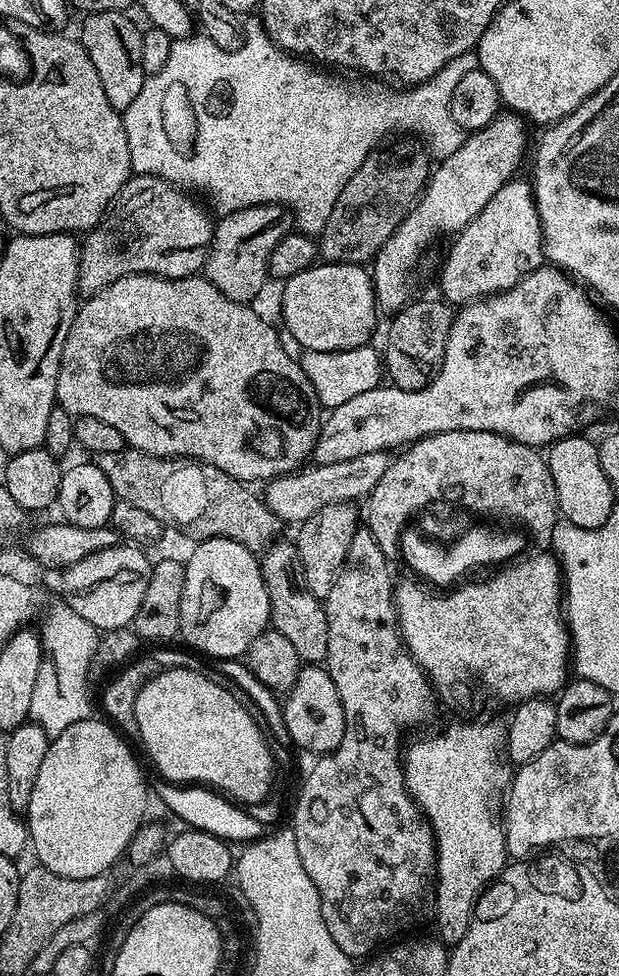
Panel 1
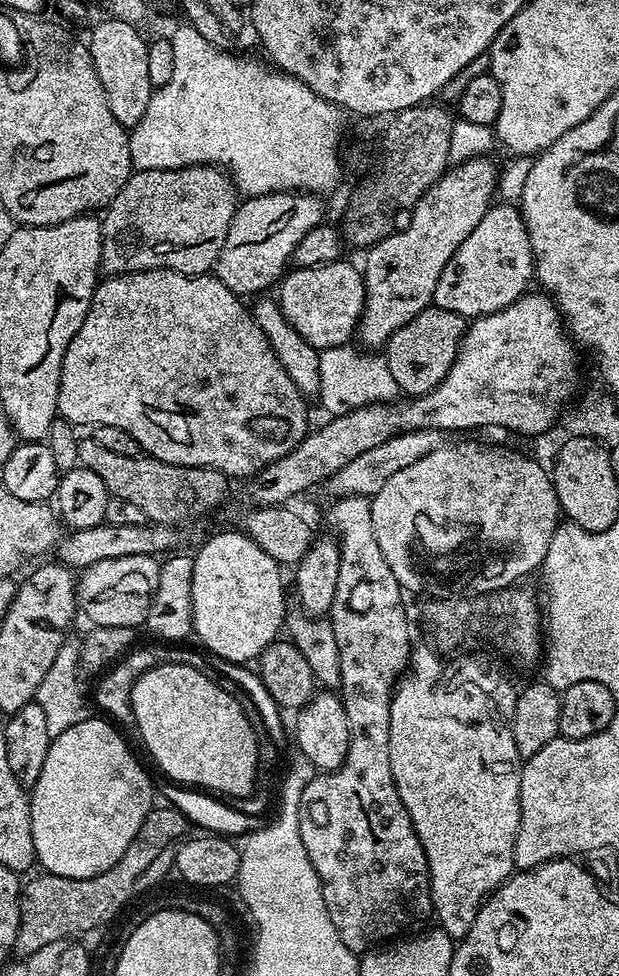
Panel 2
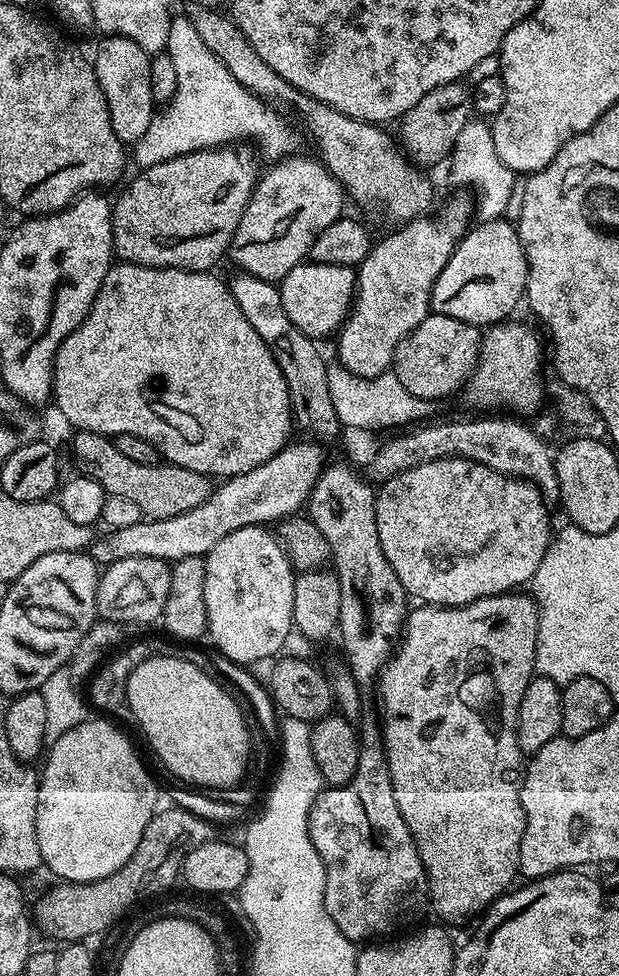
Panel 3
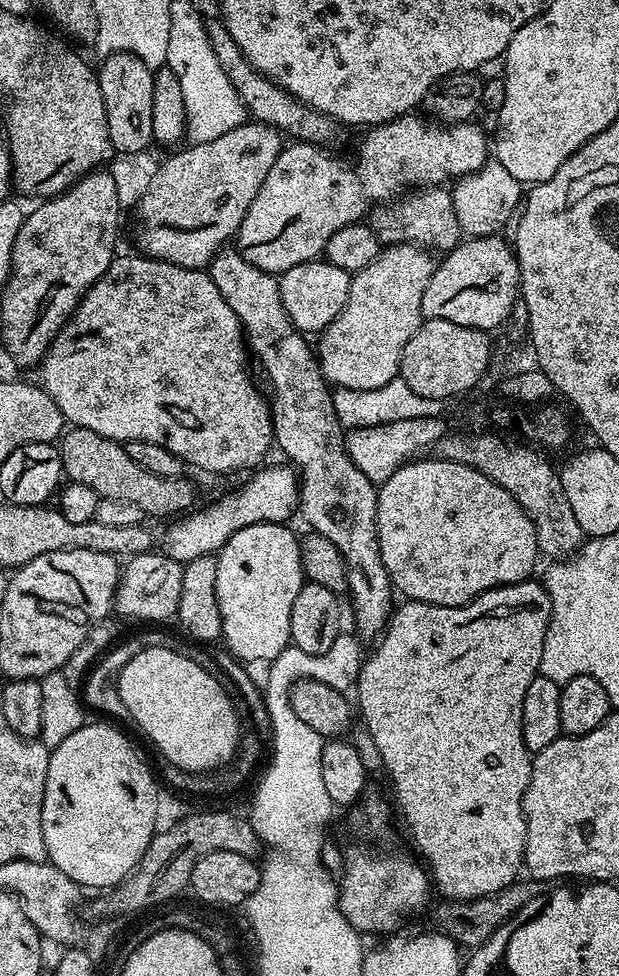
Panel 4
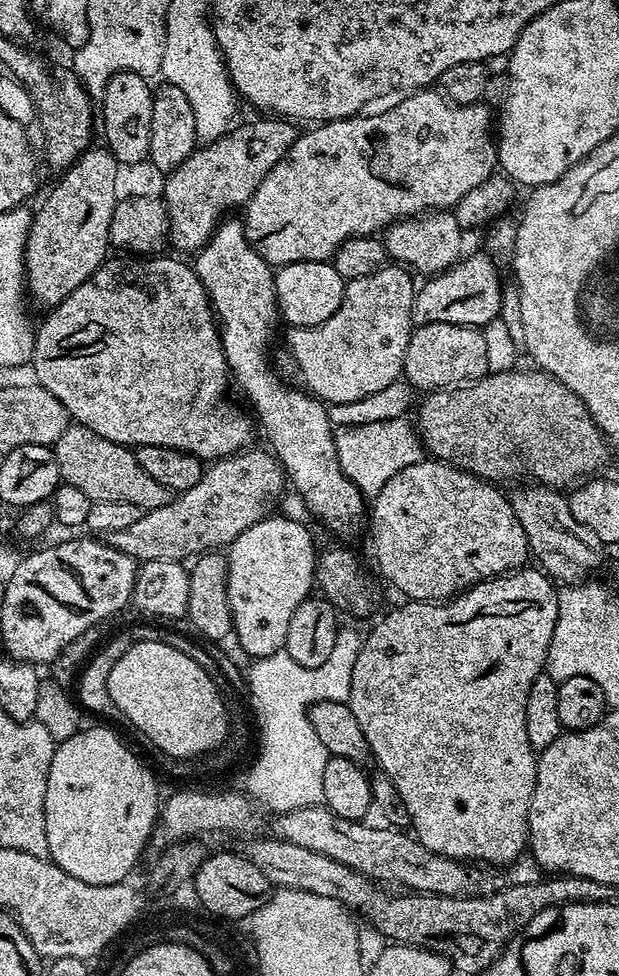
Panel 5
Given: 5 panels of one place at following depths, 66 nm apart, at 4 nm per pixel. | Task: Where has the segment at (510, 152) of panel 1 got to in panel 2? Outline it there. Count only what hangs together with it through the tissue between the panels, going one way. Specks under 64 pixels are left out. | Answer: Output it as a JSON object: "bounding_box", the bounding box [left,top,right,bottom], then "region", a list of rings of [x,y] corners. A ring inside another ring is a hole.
{"bounding_box":[358,156,496,349],"region":[[[486,156],[476,157],[464,164],[449,167],[434,187],[419,199],[404,227],[367,251],[366,264],[362,266],[364,313],[360,316],[358,329],[358,340],[365,344],[360,343],[365,349],[383,349],[394,330],[406,326],[410,318],[414,318],[432,304],[432,295],[437,289],[438,278],[441,277],[446,262],[453,257],[454,251],[466,240],[470,231],[478,226],[495,199],[496,168],[488,159],[490,158]]]}

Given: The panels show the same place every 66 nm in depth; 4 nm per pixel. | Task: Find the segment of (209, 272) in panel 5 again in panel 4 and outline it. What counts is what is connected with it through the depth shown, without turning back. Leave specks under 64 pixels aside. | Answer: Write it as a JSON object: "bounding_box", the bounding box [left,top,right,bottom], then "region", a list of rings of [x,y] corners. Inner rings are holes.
{"bounding_box":[210,250,394,637],"region":[[[222,250],[212,259],[210,265],[210,275],[214,286],[218,286],[218,294],[222,294],[222,298],[226,298],[226,303],[230,306],[230,310],[234,310],[234,314],[238,314],[238,322],[244,328],[244,338],[246,347],[250,353],[253,361],[257,360],[260,363],[260,368],[264,371],[264,376],[268,379],[267,391],[270,393],[270,407],[272,409],[272,435],[274,437],[275,447],[281,448],[284,451],[283,459],[287,461],[291,467],[295,468],[298,473],[298,512],[309,525],[307,526],[311,531],[317,532],[322,538],[330,538],[330,542],[334,542],[334,546],[338,546],[338,554],[342,554],[344,565],[346,566],[346,578],[348,579],[348,590],[346,593],[347,599],[352,599],[352,612],[356,615],[355,631],[361,637],[372,636],[383,633],[387,623],[388,617],[394,611],[394,603],[392,604],[392,596],[394,597],[394,589],[392,586],[392,579],[386,574],[386,566],[382,562],[382,554],[380,553],[380,543],[378,542],[378,530],[376,529],[376,493],[378,491],[377,485],[372,482],[355,465],[351,460],[351,456],[345,448],[345,429],[341,427],[338,418],[335,416],[334,402],[332,401],[333,389],[330,387],[327,380],[325,380],[322,370],[320,369],[320,361],[317,353],[307,344],[305,333],[294,326],[292,319],[286,314],[286,306],[282,306],[282,294],[280,293],[279,279],[271,272],[263,272],[258,270],[258,266],[254,266],[250,262],[246,262],[246,258],[242,258],[242,254],[238,250]]]}

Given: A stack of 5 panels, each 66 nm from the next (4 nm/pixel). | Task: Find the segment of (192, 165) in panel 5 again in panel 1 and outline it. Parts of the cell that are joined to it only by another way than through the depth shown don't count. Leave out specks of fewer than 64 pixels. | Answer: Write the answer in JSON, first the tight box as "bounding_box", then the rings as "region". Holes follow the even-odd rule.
{"bounding_box":[79,174,214,297],"region":[[[133,174],[112,201],[103,220],[83,237],[79,291],[90,297],[127,276],[165,276],[167,280],[181,280],[197,275],[208,259],[214,220],[195,198],[160,176]]]}

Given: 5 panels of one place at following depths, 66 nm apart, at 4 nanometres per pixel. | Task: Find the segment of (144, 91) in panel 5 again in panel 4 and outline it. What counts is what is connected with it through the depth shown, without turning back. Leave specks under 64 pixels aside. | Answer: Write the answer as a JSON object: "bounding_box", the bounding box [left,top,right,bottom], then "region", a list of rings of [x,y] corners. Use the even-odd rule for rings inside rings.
{"bounding_box":[98,52,154,153],"region":[[[112,52],[98,64],[102,102],[106,106],[106,130],[110,130],[110,142],[117,153],[142,152],[153,143],[154,134],[154,72],[129,52]]]}

